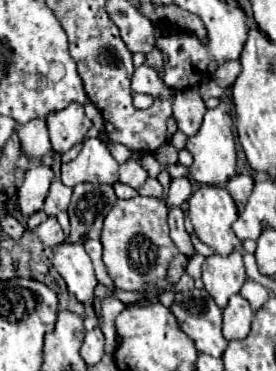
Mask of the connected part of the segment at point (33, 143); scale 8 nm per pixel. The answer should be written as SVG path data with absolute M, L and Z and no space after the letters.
M33 119L19 129L19 139L23 153L31 159L41 159L45 153L51 151L51 141L49 141L49 129L47 129L47 119Z

